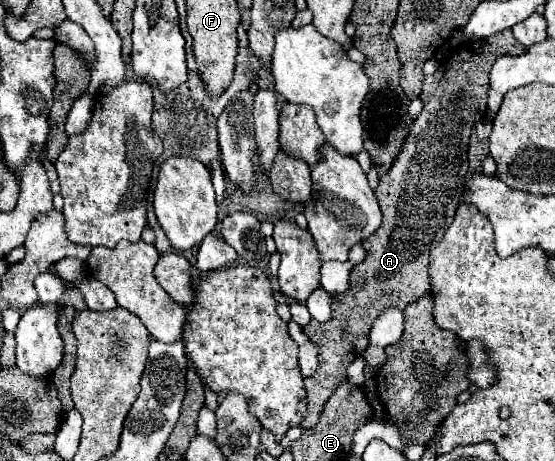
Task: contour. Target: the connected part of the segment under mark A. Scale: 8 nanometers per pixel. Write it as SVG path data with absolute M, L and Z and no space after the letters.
M503 30L491 38L485 38L483 42L465 42L461 44L441 66L433 76L425 76L423 90L419 98L423 100L423 112L417 116L417 120L411 126L411 134L407 136L407 142L399 154L399 158L393 162L393 168L381 178L375 198L383 212L383 224L375 234L365 238L361 246L367 252L367 258L353 266L351 270L351 288L343 294L333 296L333 316L327 322L315 322L311 320L303 332L319 350L319 368L311 378L305 378L305 390L307 390L307 418L301 422L301 428L313 428L323 412L325 402L335 392L335 388L341 384L341 380L347 380L345 370L349 364L357 358L357 352L363 352L369 346L369 332L375 318L391 308L397 306L399 310L405 310L411 302L419 300L421 296L431 292L431 278L429 278L429 252L435 248L445 230L453 222L453 214L457 210L457 204L463 200L465 190L465 176L467 176L467 142L471 136L473 126L485 118L487 110L487 92L489 92L489 70L495 64L499 56L505 54L525 54L527 48L519 44L511 30Z

